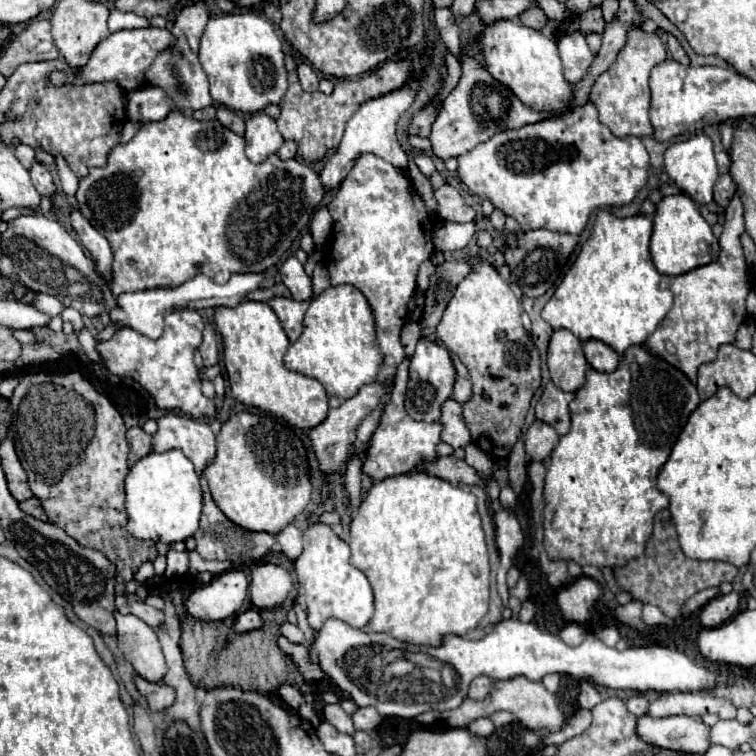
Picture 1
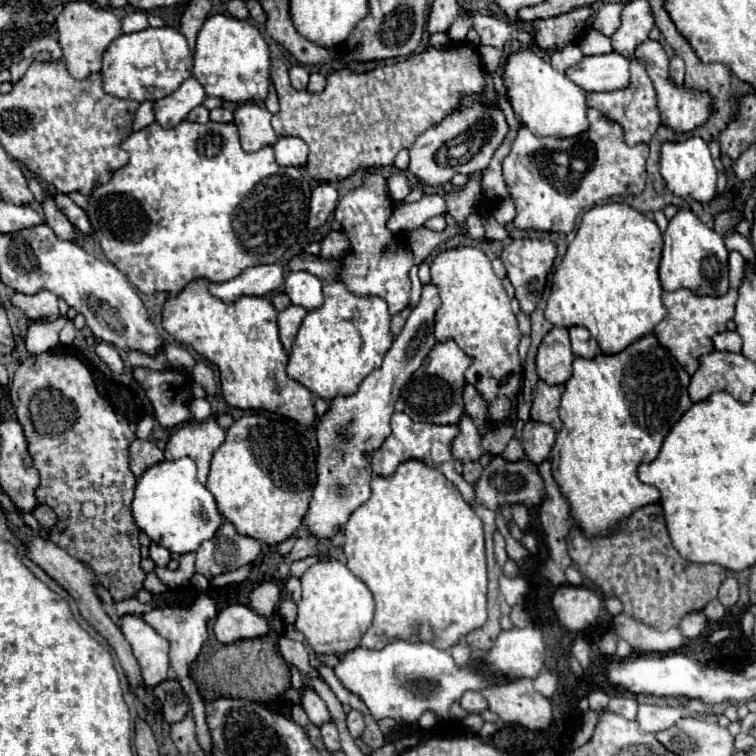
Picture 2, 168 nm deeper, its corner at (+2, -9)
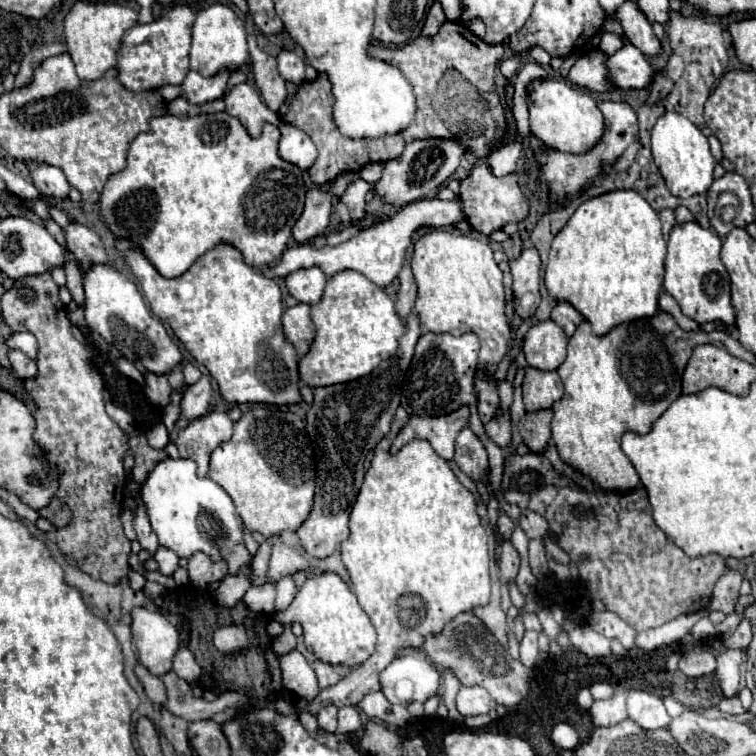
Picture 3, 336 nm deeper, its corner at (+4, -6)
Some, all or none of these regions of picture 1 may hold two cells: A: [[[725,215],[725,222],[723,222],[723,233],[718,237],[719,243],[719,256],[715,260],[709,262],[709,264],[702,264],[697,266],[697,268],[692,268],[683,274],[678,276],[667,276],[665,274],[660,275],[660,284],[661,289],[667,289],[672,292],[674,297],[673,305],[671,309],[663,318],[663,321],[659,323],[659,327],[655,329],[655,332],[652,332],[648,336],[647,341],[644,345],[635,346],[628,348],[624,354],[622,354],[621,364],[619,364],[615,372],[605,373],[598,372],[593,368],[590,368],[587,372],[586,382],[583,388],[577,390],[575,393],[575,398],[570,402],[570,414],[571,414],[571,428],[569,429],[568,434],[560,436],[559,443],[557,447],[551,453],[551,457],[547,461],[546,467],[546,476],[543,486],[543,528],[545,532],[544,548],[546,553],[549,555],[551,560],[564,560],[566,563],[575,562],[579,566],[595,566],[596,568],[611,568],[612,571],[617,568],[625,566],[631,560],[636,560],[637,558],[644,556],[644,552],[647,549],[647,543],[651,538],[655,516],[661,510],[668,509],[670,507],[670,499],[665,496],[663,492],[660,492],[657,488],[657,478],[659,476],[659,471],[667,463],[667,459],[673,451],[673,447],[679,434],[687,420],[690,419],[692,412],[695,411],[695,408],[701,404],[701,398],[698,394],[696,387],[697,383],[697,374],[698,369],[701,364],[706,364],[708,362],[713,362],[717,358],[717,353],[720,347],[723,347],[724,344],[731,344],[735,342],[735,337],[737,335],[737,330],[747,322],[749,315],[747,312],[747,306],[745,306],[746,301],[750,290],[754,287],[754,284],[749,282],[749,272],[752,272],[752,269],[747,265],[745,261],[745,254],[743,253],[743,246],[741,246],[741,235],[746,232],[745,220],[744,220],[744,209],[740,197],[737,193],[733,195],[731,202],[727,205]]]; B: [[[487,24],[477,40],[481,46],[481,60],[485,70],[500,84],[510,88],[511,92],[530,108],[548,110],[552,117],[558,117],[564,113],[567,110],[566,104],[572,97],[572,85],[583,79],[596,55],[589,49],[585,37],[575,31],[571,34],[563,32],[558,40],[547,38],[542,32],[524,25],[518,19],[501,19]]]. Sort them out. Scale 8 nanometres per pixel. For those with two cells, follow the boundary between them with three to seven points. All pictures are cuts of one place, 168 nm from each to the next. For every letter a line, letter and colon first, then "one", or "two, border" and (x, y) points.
A: two, border (644, 345), (650, 353), (661, 357), (676, 367), (695, 385)
B: two, border (557, 40), (556, 46), (561, 63), (562, 76), (572, 84)

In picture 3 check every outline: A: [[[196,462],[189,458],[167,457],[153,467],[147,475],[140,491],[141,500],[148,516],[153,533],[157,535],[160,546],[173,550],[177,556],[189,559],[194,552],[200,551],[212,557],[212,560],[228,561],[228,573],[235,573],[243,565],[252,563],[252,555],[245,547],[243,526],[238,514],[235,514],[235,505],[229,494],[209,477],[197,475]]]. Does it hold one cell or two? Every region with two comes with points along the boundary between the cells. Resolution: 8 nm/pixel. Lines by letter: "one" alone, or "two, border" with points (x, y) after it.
A: one

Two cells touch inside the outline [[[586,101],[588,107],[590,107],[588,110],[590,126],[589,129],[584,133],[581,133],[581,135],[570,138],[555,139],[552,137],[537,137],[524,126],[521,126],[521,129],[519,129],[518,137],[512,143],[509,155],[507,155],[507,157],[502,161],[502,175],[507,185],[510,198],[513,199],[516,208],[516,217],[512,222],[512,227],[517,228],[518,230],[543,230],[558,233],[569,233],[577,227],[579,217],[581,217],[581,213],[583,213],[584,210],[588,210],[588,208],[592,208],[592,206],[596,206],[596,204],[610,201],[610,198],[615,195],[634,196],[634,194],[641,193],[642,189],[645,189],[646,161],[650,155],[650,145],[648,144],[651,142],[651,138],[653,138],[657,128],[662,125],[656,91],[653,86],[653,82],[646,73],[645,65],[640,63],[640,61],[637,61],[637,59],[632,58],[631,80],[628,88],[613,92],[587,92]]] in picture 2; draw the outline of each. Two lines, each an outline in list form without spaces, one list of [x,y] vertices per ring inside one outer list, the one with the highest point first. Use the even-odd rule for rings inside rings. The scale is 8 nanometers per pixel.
[[[632,58],[631,80],[628,88],[613,92],[587,92],[586,101],[588,107],[598,109],[605,117],[623,127],[624,141],[630,146],[636,143],[649,144],[657,128],[662,125],[653,82],[646,73],[645,65],[635,58]]]
[[[590,108],[588,118],[590,126],[587,131],[576,137],[563,139],[537,137],[527,127],[521,126],[509,155],[502,161],[502,175],[516,208],[512,227],[518,230],[569,233],[577,227],[584,210],[610,201],[615,195],[634,196],[645,189],[646,161],[650,155],[650,145],[647,143],[627,145],[624,141],[623,127],[605,117],[598,109]]]

